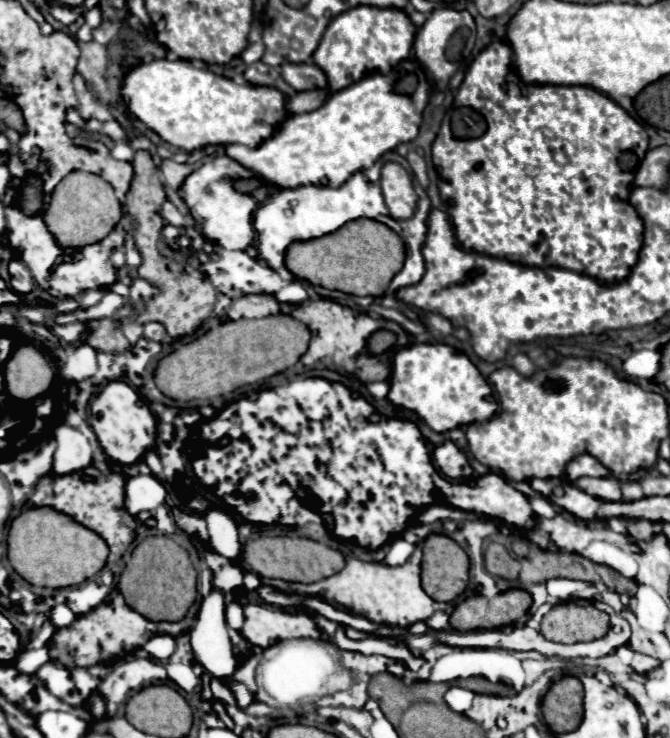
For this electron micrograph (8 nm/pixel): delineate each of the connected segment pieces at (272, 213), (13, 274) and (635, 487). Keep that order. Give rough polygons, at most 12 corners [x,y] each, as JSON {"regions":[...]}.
{"regions":[[[378,178],[272,192],[252,216],[256,258],[390,212]],[[10,260],[10,288],[26,294],[34,288],[24,264]],[[624,482],[624,500],[642,498],[642,488],[638,482]]]}

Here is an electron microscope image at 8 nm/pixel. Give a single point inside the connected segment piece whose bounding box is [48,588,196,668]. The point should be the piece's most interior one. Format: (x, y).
(112, 628)

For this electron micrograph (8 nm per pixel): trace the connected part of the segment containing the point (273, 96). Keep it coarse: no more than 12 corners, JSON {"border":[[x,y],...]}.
{"border":[[172,58],[128,68],[128,114],[186,152],[256,148],[276,88]]}

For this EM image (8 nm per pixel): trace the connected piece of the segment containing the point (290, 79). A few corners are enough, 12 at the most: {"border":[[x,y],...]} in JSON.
{"border":[[282,64],[282,78],[296,92],[326,88],[314,64]]}

